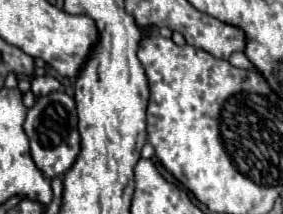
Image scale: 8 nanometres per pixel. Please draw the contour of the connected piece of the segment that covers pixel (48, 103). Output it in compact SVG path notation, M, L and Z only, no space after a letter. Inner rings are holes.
M53 92L47 96L37 98L35 106L29 108L27 120L25 120L25 132L31 142L31 156L37 164L37 168L43 172L45 178L55 178L67 172L79 150L79 132L77 132L77 112L75 112L75 100L67 96L65 92Z

